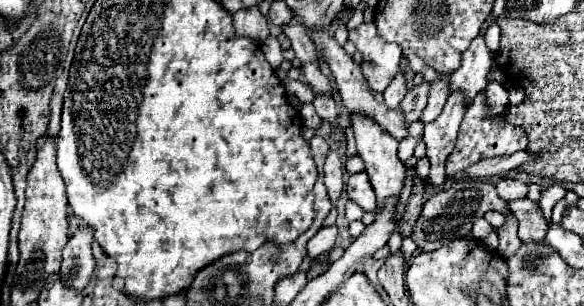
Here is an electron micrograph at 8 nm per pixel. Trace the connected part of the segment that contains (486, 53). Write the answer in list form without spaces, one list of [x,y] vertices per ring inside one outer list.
[[[477,35],[471,43],[471,47],[463,53],[461,67],[453,73],[453,79],[449,83],[449,91],[461,91],[465,95],[465,107],[473,103],[477,93],[481,93],[487,87],[487,73],[493,65],[493,55],[485,45],[485,39]]]

